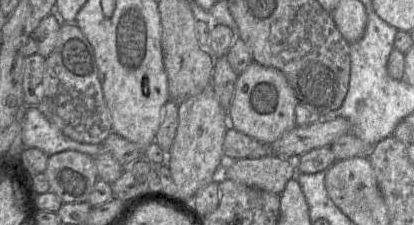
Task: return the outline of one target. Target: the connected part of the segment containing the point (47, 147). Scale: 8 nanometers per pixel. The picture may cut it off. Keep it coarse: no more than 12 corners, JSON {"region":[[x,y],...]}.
{"region":[[37,106],[26,109],[22,142],[47,155],[75,150],[95,157],[101,144],[64,136]]}

